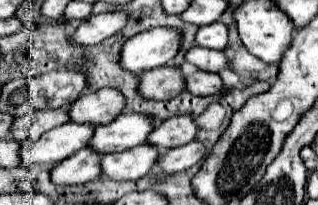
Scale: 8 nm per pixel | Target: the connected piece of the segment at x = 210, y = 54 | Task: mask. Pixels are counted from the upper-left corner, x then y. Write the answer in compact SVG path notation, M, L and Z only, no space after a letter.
M193 47L187 57L189 63L197 65L201 71L211 71L211 73L219 73L223 69L233 69L231 61L227 59L225 51L209 51L203 47Z

